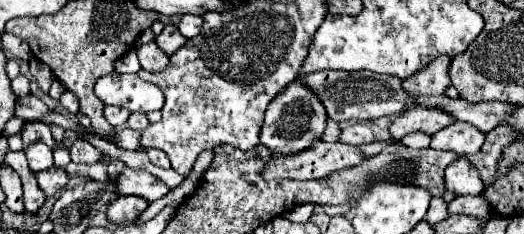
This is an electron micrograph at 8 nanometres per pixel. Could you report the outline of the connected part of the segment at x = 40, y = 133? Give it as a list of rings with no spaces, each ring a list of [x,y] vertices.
[[[26,122],[26,126],[22,128],[22,140],[24,140],[24,148],[34,142],[44,142],[52,150],[56,150],[56,140],[52,138],[50,128],[42,122]]]

